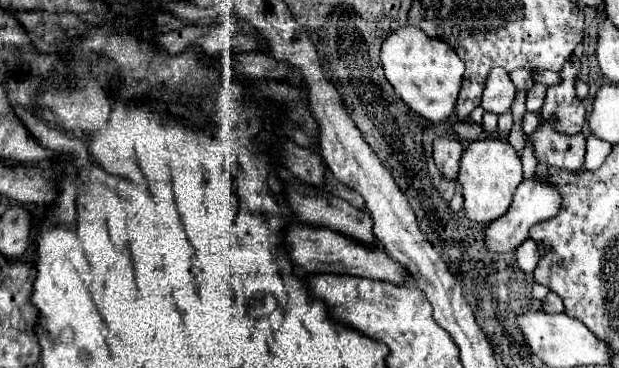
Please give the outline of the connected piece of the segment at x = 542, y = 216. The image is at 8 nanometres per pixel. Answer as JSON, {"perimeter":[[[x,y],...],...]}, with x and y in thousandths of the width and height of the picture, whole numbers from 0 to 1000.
{"perimeter":[[[859,473],[856,484],[843,489],[840,505],[834,511],[827,565],[811,587],[811,598],[798,598],[785,625],[785,668],[788,679],[798,679],[798,685],[827,685],[853,647],[853,630],[863,609],[876,598],[889,598],[892,587],[901,587],[901,582],[905,582],[901,505],[895,495],[876,495],[869,473]]]}

